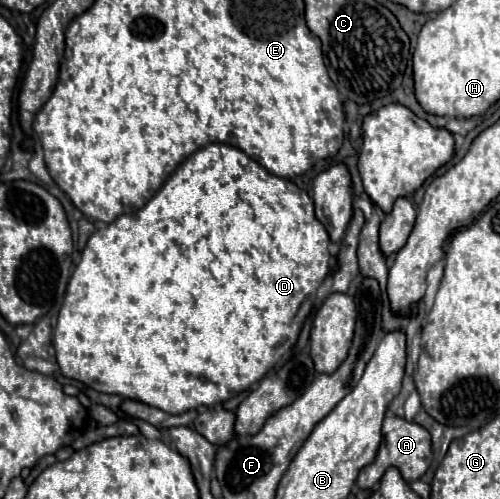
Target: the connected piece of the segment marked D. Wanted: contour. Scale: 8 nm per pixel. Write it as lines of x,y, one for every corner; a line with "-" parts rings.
209,144
185,158
185,162
169,176
163,188
147,202
145,208
135,214
123,214
103,230
97,230
77,264
69,286
67,300
59,310
59,322
53,332
53,346
57,352
57,364
67,378
79,380
97,392
119,394
123,398
145,402
167,414
183,414
199,406
221,404
239,392
257,384
281,358
283,348
291,348
297,342
299,330
305,318
313,310
313,298
317,286
329,272
329,234
317,222
313,212
313,200
305,190
299,190
291,180
269,174
261,164
251,160
245,152
227,144

